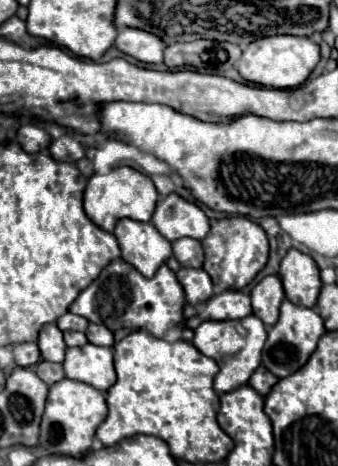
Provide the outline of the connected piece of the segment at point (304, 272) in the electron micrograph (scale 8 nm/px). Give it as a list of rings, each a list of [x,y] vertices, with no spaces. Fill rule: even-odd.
[[[290,248],[280,264],[280,280],[286,292],[286,298],[292,304],[312,308],[318,302],[322,288],[320,270],[312,256],[302,254],[296,248]]]

